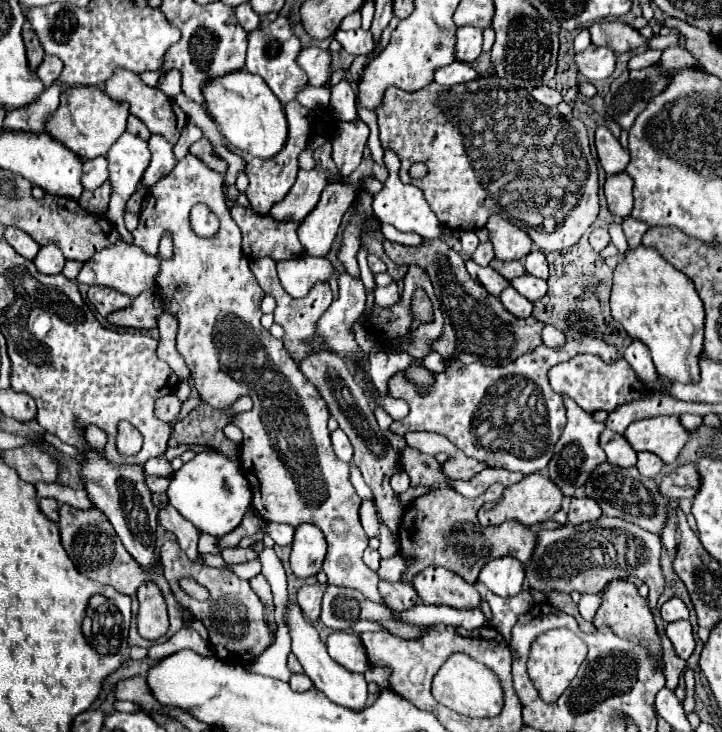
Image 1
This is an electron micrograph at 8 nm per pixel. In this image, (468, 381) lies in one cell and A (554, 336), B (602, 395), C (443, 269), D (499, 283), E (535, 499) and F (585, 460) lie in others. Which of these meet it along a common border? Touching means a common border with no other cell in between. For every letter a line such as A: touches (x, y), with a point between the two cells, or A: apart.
A: touches (556, 347)
B: touches (570, 359)
C: touches (492, 365)
D: apart
E: touches (533, 472)
F: touches (560, 433)

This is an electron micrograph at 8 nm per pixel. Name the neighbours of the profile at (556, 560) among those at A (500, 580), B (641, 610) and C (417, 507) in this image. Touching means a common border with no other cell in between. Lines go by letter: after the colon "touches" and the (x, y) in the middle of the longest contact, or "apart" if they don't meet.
A: touches (524, 575)
B: touches (649, 607)
C: touches (533, 548)

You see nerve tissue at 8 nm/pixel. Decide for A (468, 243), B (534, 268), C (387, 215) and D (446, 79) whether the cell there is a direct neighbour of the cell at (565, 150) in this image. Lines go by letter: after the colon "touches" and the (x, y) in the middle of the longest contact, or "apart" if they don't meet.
A: touches (465, 230)
B: touches (540, 250)
C: touches (416, 186)
D: touches (454, 83)

